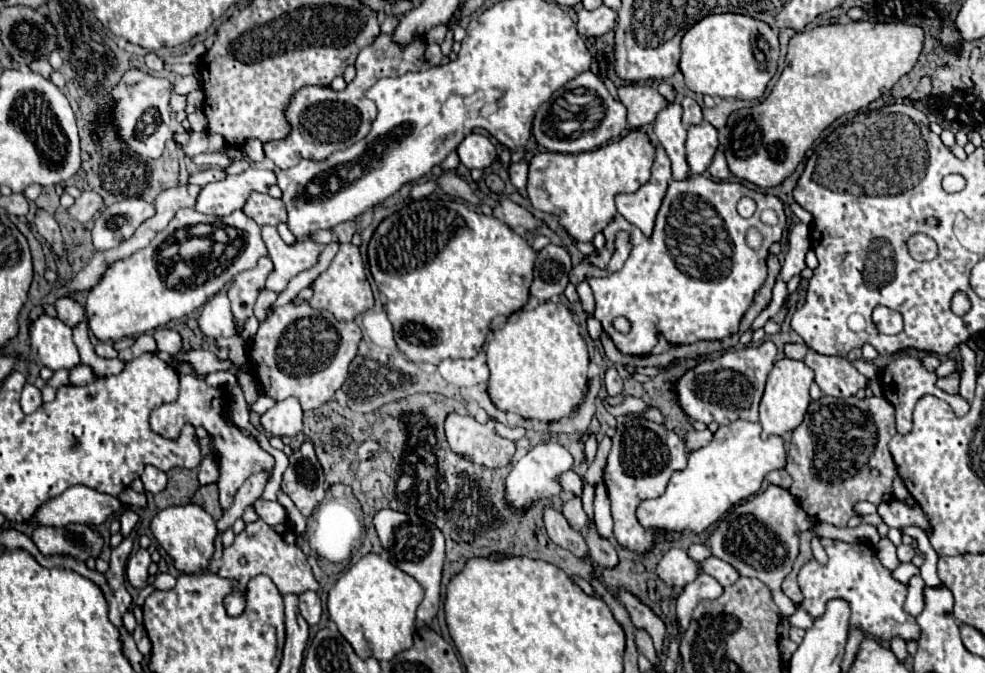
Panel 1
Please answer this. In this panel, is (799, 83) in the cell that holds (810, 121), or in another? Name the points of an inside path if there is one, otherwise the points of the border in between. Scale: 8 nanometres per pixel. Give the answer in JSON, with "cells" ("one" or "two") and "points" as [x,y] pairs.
{"cells":"one","points":[[803,103]]}

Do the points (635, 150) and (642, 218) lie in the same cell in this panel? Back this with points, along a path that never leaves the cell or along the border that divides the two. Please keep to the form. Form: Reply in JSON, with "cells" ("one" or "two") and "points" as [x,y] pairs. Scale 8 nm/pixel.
{"cells":"two","points":[[617,214],[615,196],[620,193],[636,192],[650,180],[652,171],[654,171],[656,143]]}

